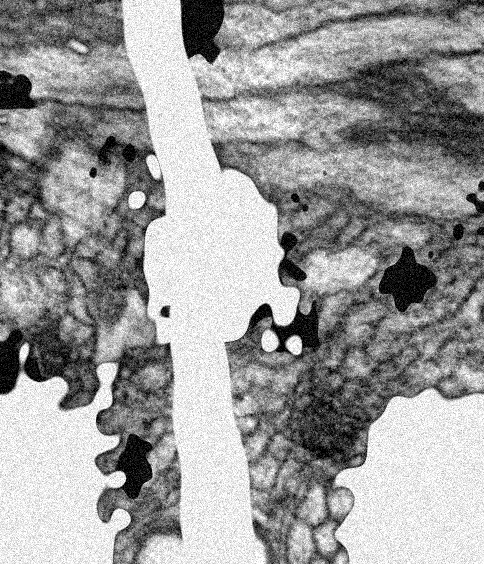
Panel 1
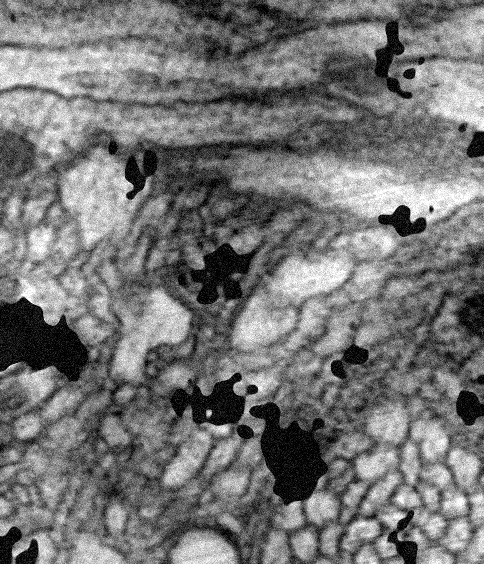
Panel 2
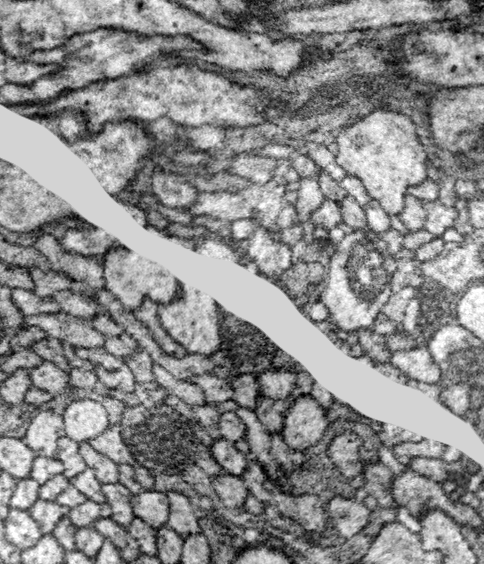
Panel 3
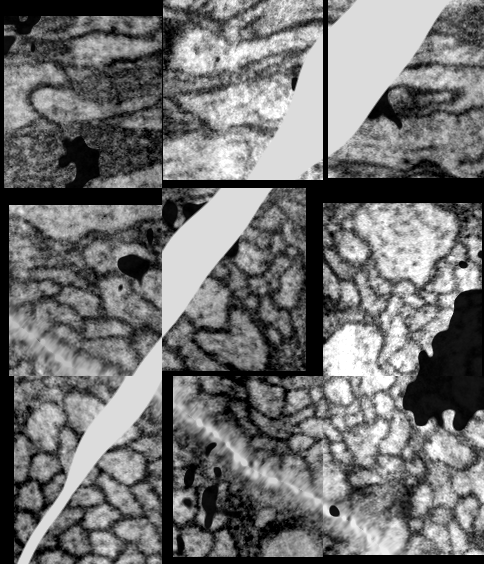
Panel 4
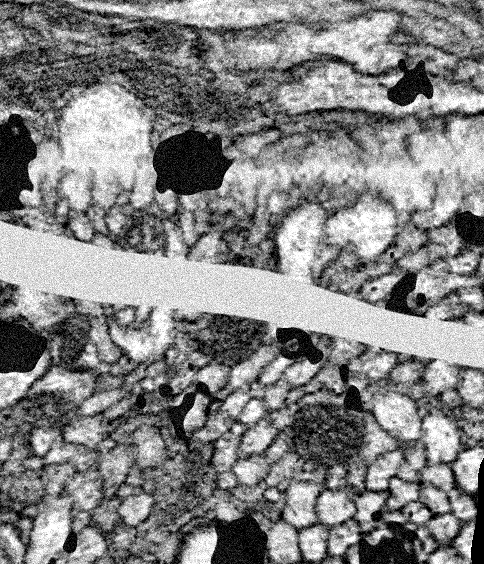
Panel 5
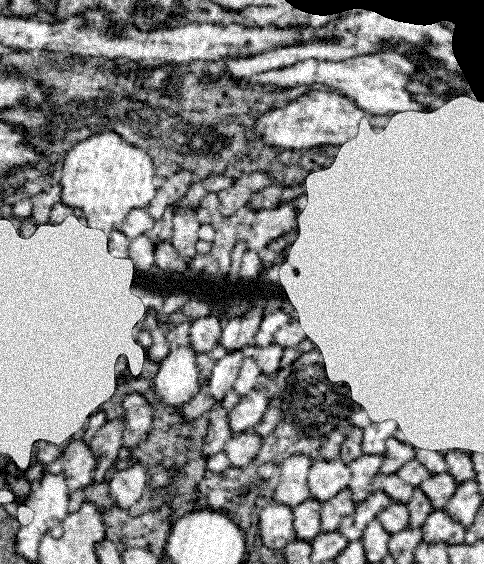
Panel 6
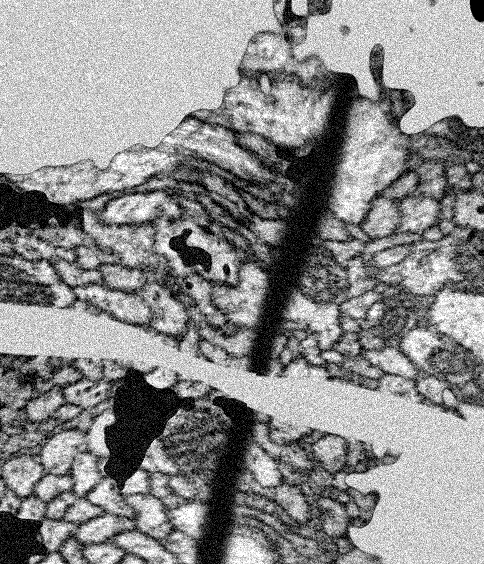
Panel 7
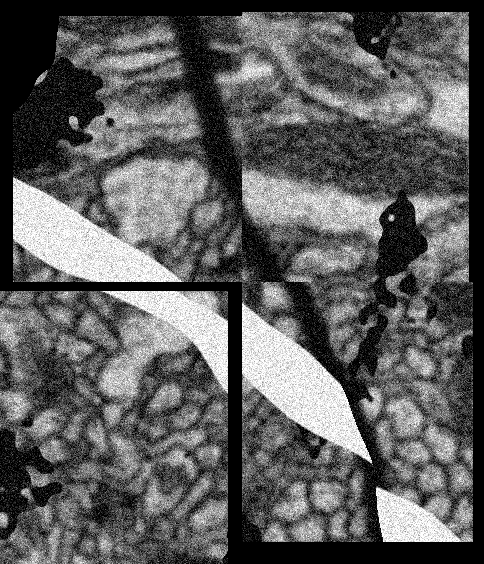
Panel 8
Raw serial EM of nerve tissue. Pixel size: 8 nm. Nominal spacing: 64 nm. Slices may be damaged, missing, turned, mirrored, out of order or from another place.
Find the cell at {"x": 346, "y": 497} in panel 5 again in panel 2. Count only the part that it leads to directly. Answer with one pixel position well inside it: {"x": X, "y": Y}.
{"x": 321, "y": 506}

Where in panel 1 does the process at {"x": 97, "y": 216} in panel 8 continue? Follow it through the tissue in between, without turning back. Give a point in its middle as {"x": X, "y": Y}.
{"x": 38, "y": 213}

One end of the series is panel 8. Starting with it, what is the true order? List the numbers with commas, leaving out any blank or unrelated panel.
8, 4, 2, 1, 7, 3, 6, 5

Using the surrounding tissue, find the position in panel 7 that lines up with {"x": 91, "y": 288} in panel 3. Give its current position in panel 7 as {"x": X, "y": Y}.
{"x": 134, "y": 249}

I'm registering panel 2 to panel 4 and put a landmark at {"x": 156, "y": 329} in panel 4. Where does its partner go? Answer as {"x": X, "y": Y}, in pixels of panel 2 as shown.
{"x": 330, "y": 315}

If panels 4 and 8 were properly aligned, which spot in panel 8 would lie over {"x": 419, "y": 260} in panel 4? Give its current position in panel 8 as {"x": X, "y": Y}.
{"x": 137, "y": 217}

